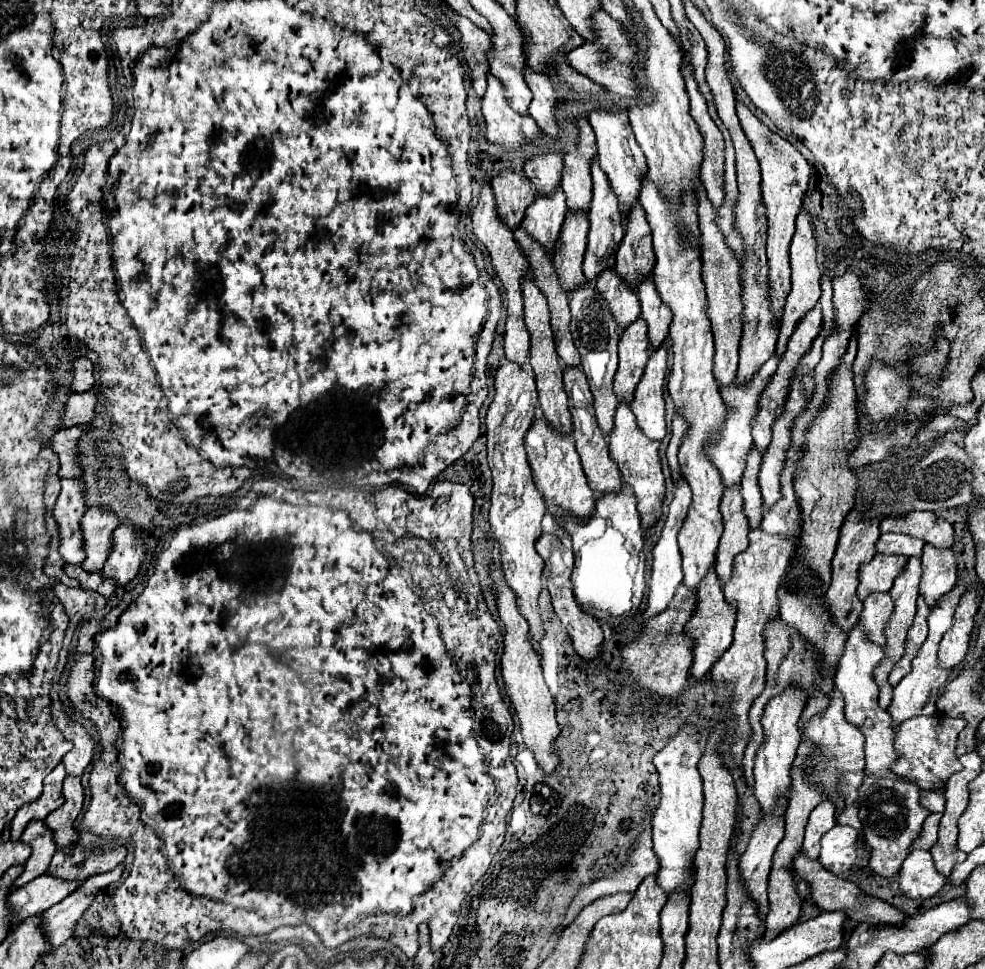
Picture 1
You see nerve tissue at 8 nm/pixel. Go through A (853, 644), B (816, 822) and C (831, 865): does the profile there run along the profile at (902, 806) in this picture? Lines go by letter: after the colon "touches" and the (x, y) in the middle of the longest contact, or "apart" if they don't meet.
A: touches (880, 777)
B: apart
C: touches (869, 847)

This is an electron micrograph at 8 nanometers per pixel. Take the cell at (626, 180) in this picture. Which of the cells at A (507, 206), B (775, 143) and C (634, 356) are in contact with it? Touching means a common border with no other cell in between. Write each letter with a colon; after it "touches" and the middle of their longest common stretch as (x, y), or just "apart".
A: apart
B: apart
C: apart

